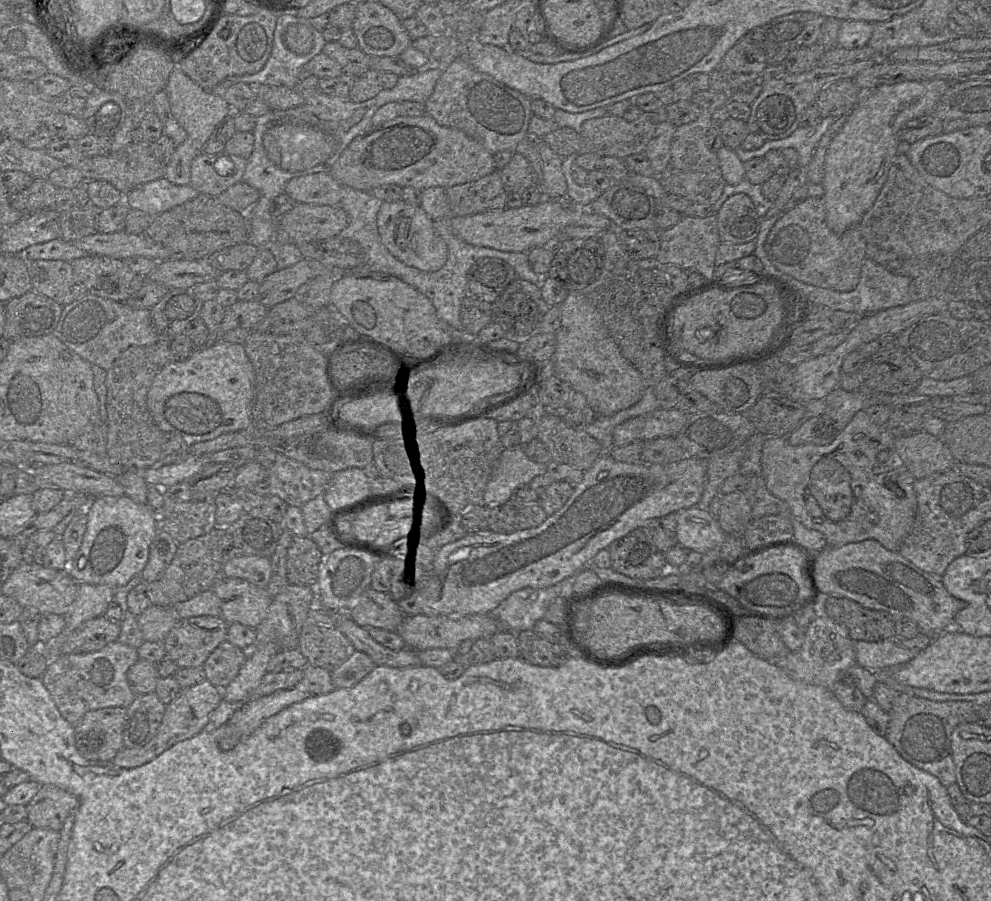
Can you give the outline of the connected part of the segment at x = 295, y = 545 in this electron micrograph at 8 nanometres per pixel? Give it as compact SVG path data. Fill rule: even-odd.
M294 536L287 552L288 585L315 587L321 564L322 553L310 536Z

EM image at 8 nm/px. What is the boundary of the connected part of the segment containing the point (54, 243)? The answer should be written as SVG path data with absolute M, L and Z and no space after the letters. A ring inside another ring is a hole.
M59 238L44 243L31 245L22 250L19 254L9 254L9 255L19 255L22 259L24 259L27 262L31 262L34 260L63 260L71 262L74 259L87 256L88 253L76 247L73 243L65 242Z

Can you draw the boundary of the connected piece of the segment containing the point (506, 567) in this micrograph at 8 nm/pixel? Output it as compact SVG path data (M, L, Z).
M606 452L599 456L594 464L588 470L584 471L582 480L574 485L573 493L564 506L556 511L554 514L547 517L547 519L539 526L534 528L527 528L516 531L511 534L467 534L463 538L446 544L439 548L436 553L434 561L434 576L427 581L426 586L422 591L408 595L400 600L399 606L406 613L406 615L428 615L428 616L466 616L466 615L487 615L493 612L504 600L506 600L512 593L524 588L547 588L567 578L577 574L581 569L586 567L596 554L606 549L613 541L616 541L626 535L629 535L633 530L647 524L649 521L658 519L668 515L669 513L676 513L677 511L688 509L697 506L701 500L704 485L706 482L706 461L686 457L678 462L668 464L650 464L644 462L618 462L614 460Z

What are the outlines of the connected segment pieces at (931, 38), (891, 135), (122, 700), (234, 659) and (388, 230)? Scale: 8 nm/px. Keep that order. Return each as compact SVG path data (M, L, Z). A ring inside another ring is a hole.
M916 10L886 22L874 22L871 24L871 32L872 35L867 45L881 58L886 58L902 47L932 46L958 37L948 28L938 34L926 32L918 20Z
M942 79L905 81L882 85L869 91L861 91L859 102L851 111L840 132L831 140L824 158L823 201L826 208L826 222L833 232L841 234L849 228L859 225L864 214L875 203L887 179L892 159L897 154L900 128L915 117L931 114L951 84Z
M115 641L97 652L62 654L50 660L41 679L60 714L75 726L89 711L131 705L136 695L129 686L127 672L138 660L138 649Z
M227 640L220 643L203 665L206 680L224 689L238 675L247 659L247 652Z
M403 200L383 202L377 213L377 228L382 244L404 264L423 272L438 271L448 259L448 247L436 232L434 221L420 205Z

